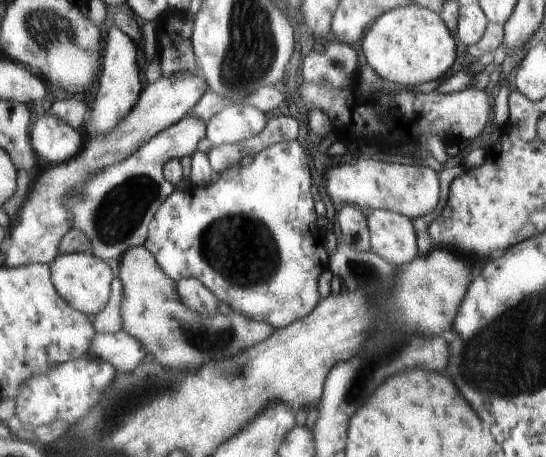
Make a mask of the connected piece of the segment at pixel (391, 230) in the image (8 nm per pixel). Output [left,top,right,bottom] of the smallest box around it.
[367,210,418,268]

